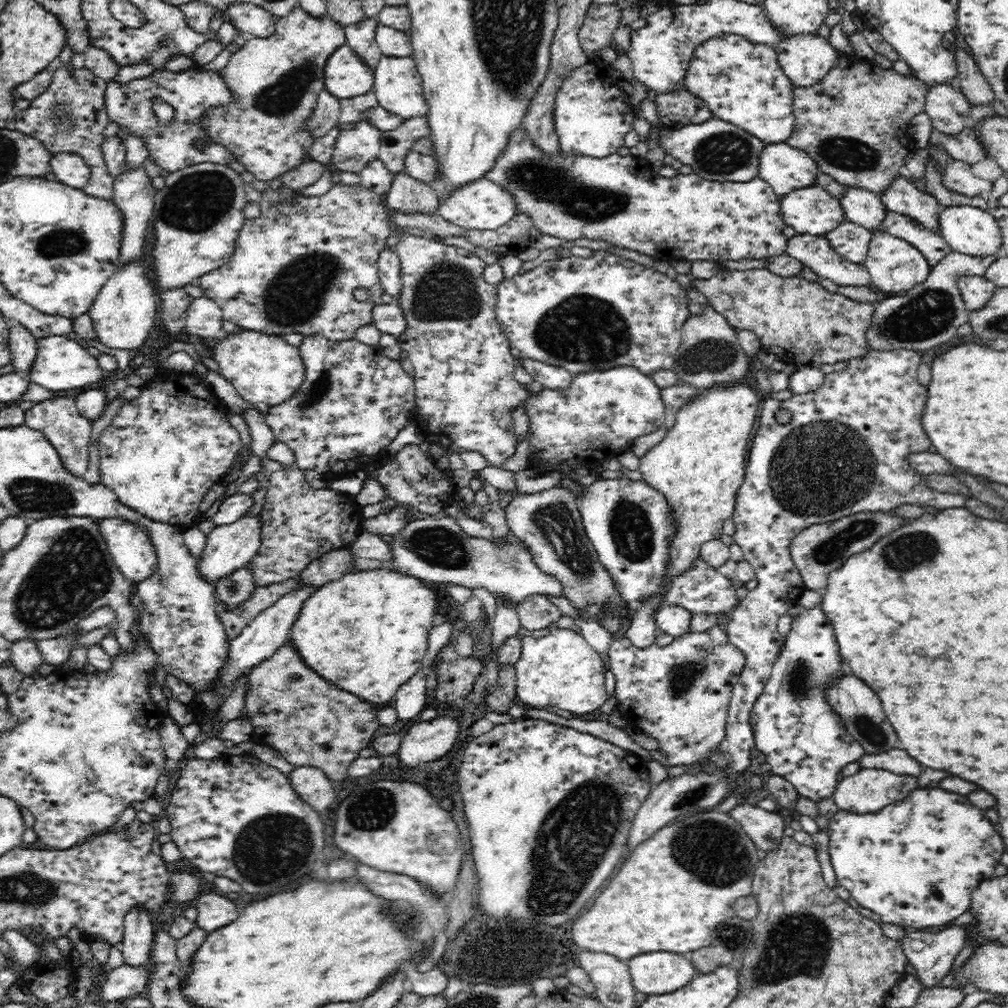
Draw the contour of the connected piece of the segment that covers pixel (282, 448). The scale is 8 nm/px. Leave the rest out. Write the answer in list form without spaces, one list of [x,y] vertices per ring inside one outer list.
[[[276,440],[267,457],[280,463],[283,470],[265,479],[266,496],[259,513],[263,523],[259,552],[250,567],[257,587],[278,585],[298,577],[302,570],[330,550],[348,547],[363,530],[363,508],[354,495],[334,489],[315,490],[296,466],[294,452],[286,443]]]

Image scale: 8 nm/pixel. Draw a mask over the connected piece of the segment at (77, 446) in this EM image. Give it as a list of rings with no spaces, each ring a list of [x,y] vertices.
[[[56,397],[34,403],[31,409],[24,410],[24,424],[39,430],[58,451],[62,465],[72,475],[82,476],[89,465],[90,436],[92,436],[92,422],[80,415],[73,397]]]

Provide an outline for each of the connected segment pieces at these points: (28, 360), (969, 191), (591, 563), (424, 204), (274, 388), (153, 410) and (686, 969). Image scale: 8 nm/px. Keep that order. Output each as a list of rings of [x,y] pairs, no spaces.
[[[11,322],[9,330],[9,349],[11,364],[14,366],[14,375],[26,376],[30,372],[34,358],[36,358],[37,338],[24,326]]]
[[[952,160],[944,166],[942,183],[954,192],[972,197],[979,197],[984,190],[990,192],[993,184],[975,176],[970,165],[960,160]]]
[[[489,465],[488,468],[480,471],[480,475],[496,489],[510,492],[512,499],[508,504],[509,506],[504,509],[510,536],[522,541],[523,548],[526,548],[526,552],[530,553],[530,557],[534,559],[534,564],[538,565],[538,568],[542,569],[546,576],[552,576],[559,581],[559,585],[563,587],[563,594],[566,594],[566,598],[572,602],[572,606],[576,606],[580,610],[584,620],[589,620],[586,618],[586,606],[590,606],[590,604],[596,604],[596,606],[602,604],[602,608],[608,608],[608,606],[604,606],[608,602],[610,608],[620,608],[620,606],[624,608],[623,598],[620,600],[621,594],[618,593],[613,575],[609,574],[605,566],[602,566],[597,551],[586,534],[578,511],[578,491],[574,491],[574,488],[566,487],[565,483],[562,483],[550,490],[542,490],[542,492],[534,494],[517,494],[514,473],[500,468],[500,466]]]
[[[405,172],[394,175],[390,190],[384,195],[384,203],[390,212],[406,214],[433,215],[439,206],[438,197],[430,185]]]
[[[244,329],[242,332],[221,335],[220,342],[213,347],[218,372],[252,405],[258,402],[270,407],[282,404],[300,388],[305,379],[305,366],[299,348],[290,345],[281,335]]]
[[[168,368],[159,373],[152,373],[148,378],[147,385],[141,388],[140,395],[131,401],[127,401],[127,403],[117,411],[116,416],[102,431],[96,442],[100,452],[101,484],[109,490],[112,490],[114,494],[116,494],[116,497],[118,497],[118,501],[122,502],[123,506],[126,506],[127,509],[134,510],[140,517],[150,518],[152,522],[162,522],[163,524],[168,524],[179,529],[195,526],[202,516],[200,504],[202,504],[204,496],[206,496],[206,493],[208,493],[214,484],[221,481],[230,471],[231,466],[235,464],[237,456],[239,456],[241,450],[243,450],[240,432],[230,424],[228,412],[228,408],[214,395],[198,374],[192,372],[177,373]]]
[[[652,952],[626,961],[635,990],[645,995],[671,994],[698,975],[685,954]]]

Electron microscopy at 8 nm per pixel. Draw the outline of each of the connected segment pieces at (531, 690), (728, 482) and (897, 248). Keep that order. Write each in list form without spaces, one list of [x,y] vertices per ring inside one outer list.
[[[572,628],[550,629],[542,637],[523,636],[521,657],[515,664],[518,700],[538,709],[556,706],[575,716],[598,710],[609,698],[604,685],[604,661]]]
[[[735,383],[703,389],[682,405],[675,414],[675,423],[667,430],[663,440],[640,458],[638,470],[643,475],[642,481],[666,497],[671,517],[675,518],[674,534],[667,539],[666,570],[662,574],[664,586],[670,586],[674,578],[681,576],[695,563],[696,558],[701,556],[700,548],[706,541],[720,538],[724,522],[733,516],[734,498],[744,483],[746,454],[749,454],[750,438],[760,404],[758,394],[748,385]]]
[[[880,230],[873,232],[863,266],[864,270],[869,273],[873,286],[877,286],[884,292],[910,290],[924,282],[932,270],[925,256],[912,243]]]

